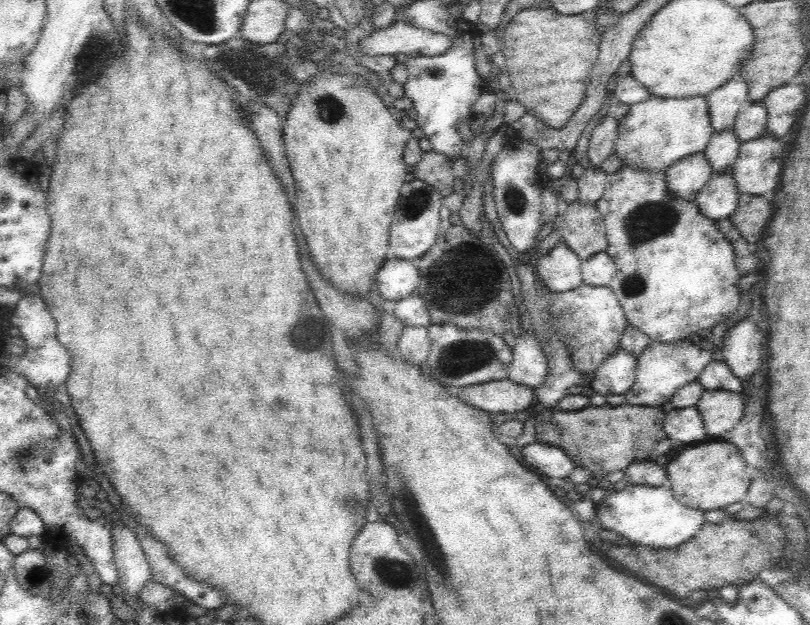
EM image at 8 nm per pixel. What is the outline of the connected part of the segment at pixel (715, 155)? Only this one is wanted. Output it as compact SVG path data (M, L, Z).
M732 129L712 133L704 151L714 173L731 172L741 144Z

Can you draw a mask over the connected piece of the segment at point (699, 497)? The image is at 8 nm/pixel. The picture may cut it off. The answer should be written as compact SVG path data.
M726 440L686 448L676 458L668 460L670 462L666 466L667 480L671 483L674 496L680 504L703 511L724 509L734 502L739 502L748 492L753 478L760 475L759 469L749 467L741 450Z

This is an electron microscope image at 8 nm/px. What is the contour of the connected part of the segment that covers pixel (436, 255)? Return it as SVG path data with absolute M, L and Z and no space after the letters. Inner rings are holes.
M450 224L446 230L440 231L434 246L415 261L420 272L420 282L415 293L426 301L432 323L490 330L500 336L510 331L508 311L515 299L510 290L508 270L498 262L500 258L496 252L486 246L486 242L480 242L476 236L472 236L464 225Z

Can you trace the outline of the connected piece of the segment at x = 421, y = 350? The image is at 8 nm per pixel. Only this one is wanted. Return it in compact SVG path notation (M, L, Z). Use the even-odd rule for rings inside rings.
M405 325L396 347L402 360L421 366L428 360L431 350L428 327Z

